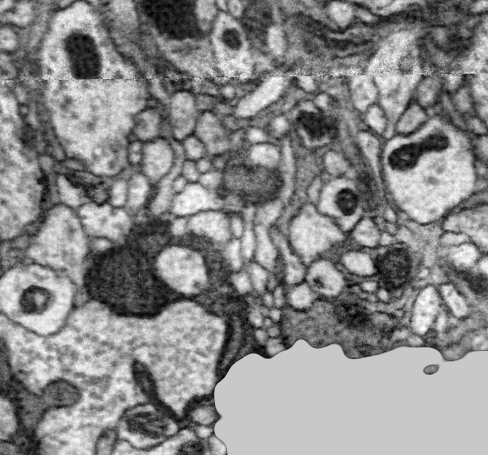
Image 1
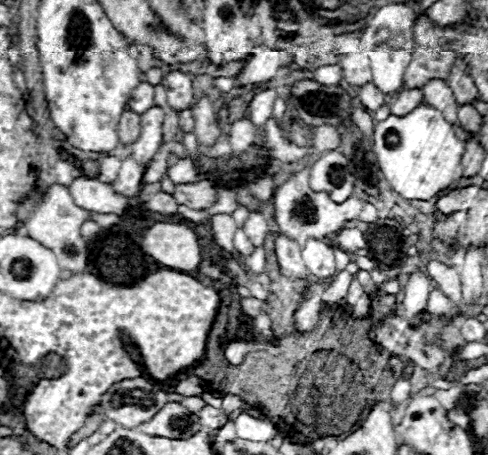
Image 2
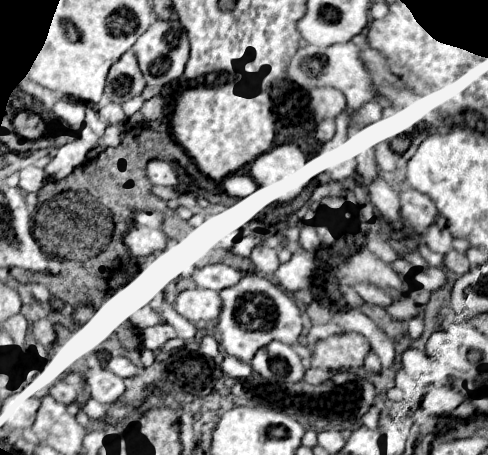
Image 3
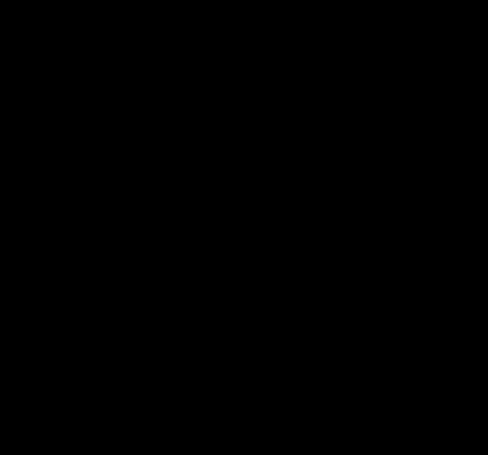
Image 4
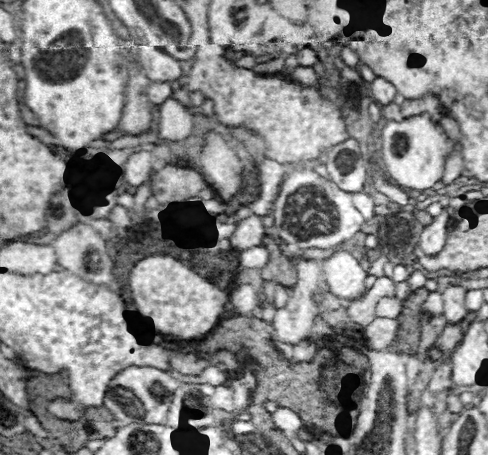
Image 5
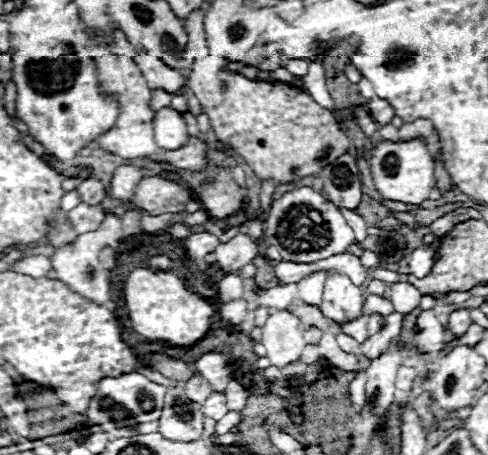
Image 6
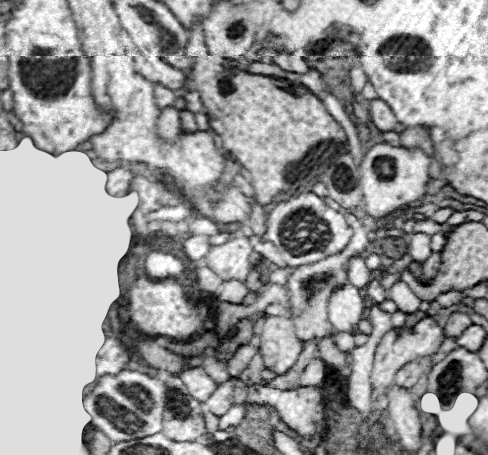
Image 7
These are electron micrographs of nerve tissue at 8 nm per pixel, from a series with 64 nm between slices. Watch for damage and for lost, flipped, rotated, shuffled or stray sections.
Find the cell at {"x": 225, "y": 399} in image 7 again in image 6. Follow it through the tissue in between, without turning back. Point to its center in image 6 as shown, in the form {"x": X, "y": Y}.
{"x": 215, "y": 408}

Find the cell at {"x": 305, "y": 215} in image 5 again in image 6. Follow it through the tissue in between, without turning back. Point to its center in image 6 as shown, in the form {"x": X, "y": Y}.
{"x": 305, "y": 228}

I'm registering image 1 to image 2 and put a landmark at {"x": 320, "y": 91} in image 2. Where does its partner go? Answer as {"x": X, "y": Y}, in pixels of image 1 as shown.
{"x": 327, "y": 115}

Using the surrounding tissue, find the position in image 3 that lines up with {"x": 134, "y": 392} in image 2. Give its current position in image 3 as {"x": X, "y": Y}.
{"x": 170, "y": 60}

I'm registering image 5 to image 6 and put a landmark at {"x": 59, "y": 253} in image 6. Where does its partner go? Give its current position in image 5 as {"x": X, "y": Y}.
{"x": 66, "y": 245}

